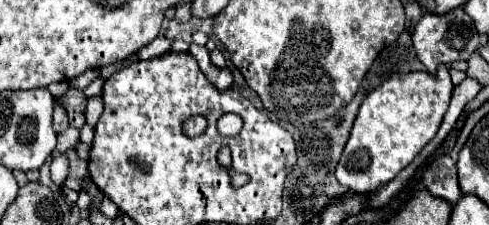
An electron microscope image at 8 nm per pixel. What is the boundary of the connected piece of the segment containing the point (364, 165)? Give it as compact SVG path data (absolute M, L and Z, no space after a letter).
M439 67L435 77L425 71L391 77L371 91L359 107L349 141L337 163L335 175L339 183L355 193L373 193L381 185L393 181L397 173L403 171L437 135L451 101L451 93L453 83L447 67Z

